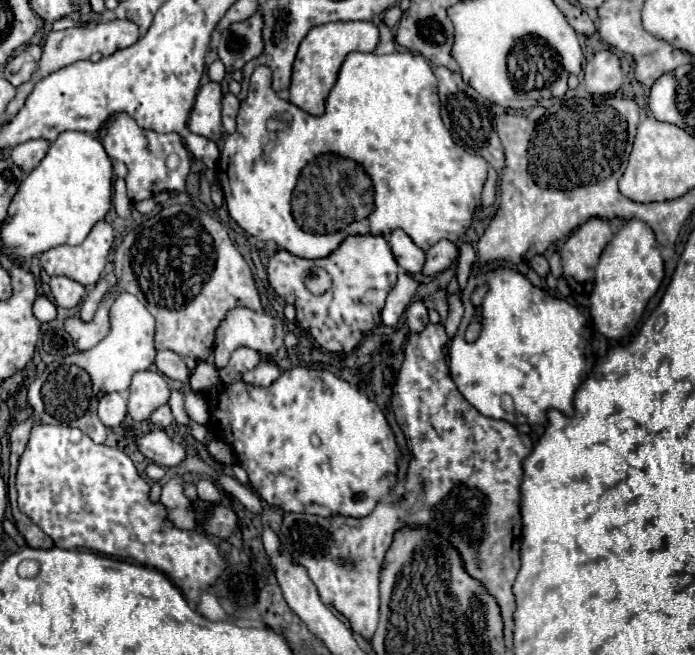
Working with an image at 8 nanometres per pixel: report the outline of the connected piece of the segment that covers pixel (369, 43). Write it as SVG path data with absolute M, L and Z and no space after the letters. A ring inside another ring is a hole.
M348 21L348 23L326 23L308 31L304 41L300 43L290 81L290 97L288 101L300 107L310 115L322 115L326 97L336 83L340 65L344 57L352 51L374 51L378 45L378 29L370 21Z

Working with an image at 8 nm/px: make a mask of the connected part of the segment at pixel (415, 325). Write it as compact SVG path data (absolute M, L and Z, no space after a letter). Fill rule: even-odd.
M414 301L408 311L406 311L406 321L408 321L408 327L412 333L420 333L426 325L428 325L428 311L424 307L422 301Z

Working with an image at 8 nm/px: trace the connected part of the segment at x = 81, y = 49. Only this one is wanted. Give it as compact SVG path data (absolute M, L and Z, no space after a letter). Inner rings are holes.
M116 19L116 21L110 21L110 23L98 23L96 27L92 29L86 29L86 27L74 27L74 29L64 29L64 31L52 31L48 37L46 37L46 43L44 43L44 49L42 49L42 59L40 59L40 65L38 65L38 73L34 73L34 79L30 83L24 83L18 87L18 93L16 97L12 99L12 103L8 105L6 109L6 117L4 121L12 119L12 115L16 115L16 111L22 107L26 95L32 91L34 83L44 79L46 75L50 75L52 71L58 71L70 63L76 63L80 59L88 59L92 53L102 53L104 57L112 55L114 51L118 49L124 49L124 47L130 47L134 45L136 41L140 39L138 35L138 27L136 23L128 21L128 19Z

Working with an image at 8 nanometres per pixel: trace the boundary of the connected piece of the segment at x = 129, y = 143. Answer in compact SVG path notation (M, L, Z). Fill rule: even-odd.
M118 113L110 123L106 137L102 139L104 149L112 159L126 163L126 189L132 203L154 197L160 191L186 191L186 177L190 173L190 157L184 149L178 133L156 133L138 127L138 123L126 113Z

